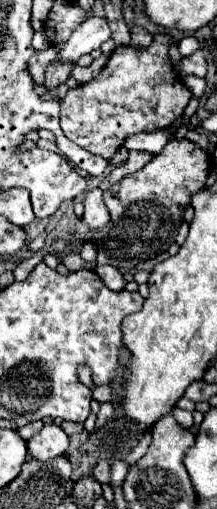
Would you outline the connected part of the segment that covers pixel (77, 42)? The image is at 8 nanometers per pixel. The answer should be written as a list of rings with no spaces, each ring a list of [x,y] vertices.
[[[90,16],[80,24],[80,28],[76,28],[76,32],[72,32],[70,40],[60,50],[58,56],[60,60],[76,62],[82,54],[90,54],[92,50],[100,48],[108,38],[110,38],[110,26],[106,18]]]

